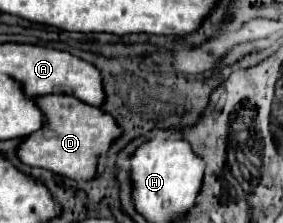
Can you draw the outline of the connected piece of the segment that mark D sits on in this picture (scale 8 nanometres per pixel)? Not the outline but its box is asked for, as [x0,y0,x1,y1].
[16,95,120,179]

